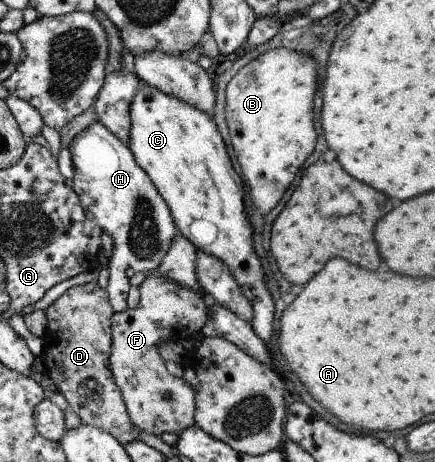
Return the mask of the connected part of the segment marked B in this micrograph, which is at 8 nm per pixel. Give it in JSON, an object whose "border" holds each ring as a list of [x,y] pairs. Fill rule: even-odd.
{"border":[[[282,48],[271,50],[255,58],[250,64],[239,69],[230,84],[226,87],[227,124],[232,150],[236,152],[236,160],[240,164],[240,172],[244,174],[244,182],[248,184],[252,204],[260,212],[270,212],[286,194],[288,186],[294,182],[298,174],[298,166],[312,154],[316,146],[316,130],[314,130],[314,92],[316,92],[316,58],[312,54],[300,54],[300,50]]]}

